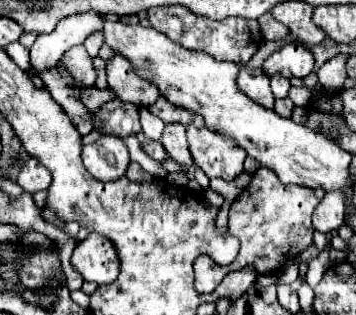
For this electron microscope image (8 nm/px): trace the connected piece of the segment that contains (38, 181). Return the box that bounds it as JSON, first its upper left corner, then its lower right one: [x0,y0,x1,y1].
[18,157,52,193]

